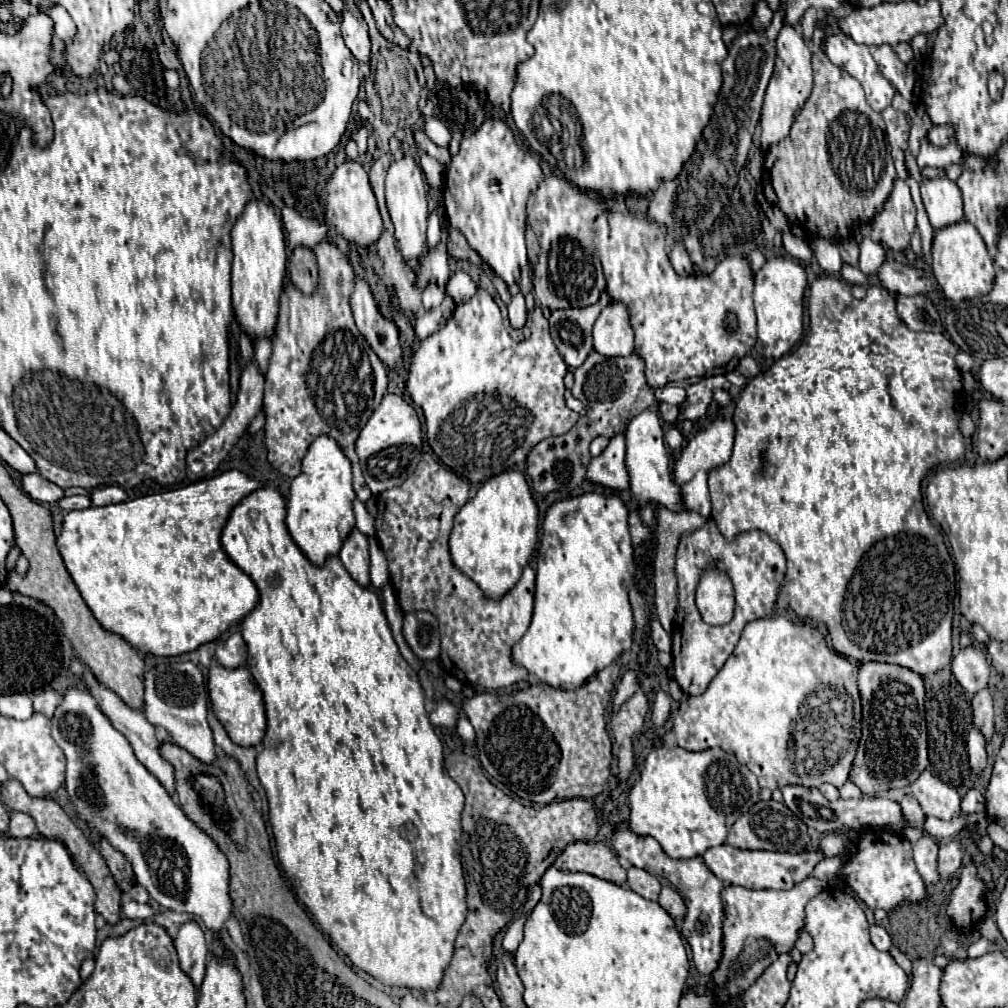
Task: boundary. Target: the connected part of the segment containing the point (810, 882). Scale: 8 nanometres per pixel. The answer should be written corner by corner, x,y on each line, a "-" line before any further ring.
808,877
788,891
774,889
746,889
730,885
724,889
724,957
722,967
714,971
714,981
718,983
718,993
722,1001
728,1001
732,995
742,993
758,975
776,959
778,953
790,951
798,941
804,923
804,907
824,889
824,883
816,877

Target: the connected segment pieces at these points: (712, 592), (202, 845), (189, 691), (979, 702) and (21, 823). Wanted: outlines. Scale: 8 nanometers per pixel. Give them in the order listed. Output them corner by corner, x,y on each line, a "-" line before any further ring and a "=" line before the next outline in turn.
710,565
696,587
696,607
708,625
726,625
734,617
734,587
726,571
=
70,685
62,703
56,707
52,717
52,737
62,747
66,755
66,791
72,803
76,805
80,817
88,823
88,827
96,829
102,837
110,841
110,845
122,851
134,869
136,883
146,887
150,897
158,901
164,909
170,911
188,911
194,917
200,917
204,925
214,933
216,939
222,939
222,931
226,929
226,921
232,915
230,901
230,873
228,861
218,851
216,843
198,831
190,819
186,819
184,811
172,801
166,789
154,779
154,775
136,759
128,739
114,729
110,719
98,707
98,701
86,687
=
194,663
158,665
146,673
144,679
144,715
154,727
164,727
174,743
190,751
206,765
216,761
216,745
206,721
206,687
200,669
=
988,687
974,695
972,711
974,711
974,723
980,727
982,735
990,739
994,733
994,697
=
10,815
8,833
12,837
32,837
36,833
36,825
28,815

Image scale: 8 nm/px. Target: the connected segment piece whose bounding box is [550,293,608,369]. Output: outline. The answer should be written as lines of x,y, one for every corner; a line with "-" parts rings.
602,293
602,299
594,307
554,311
550,315
550,333
554,345
570,367
580,367
586,355
592,351
592,327
606,303
606,293

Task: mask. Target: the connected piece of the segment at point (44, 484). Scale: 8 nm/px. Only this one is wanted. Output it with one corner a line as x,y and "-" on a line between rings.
26,473
26,475
22,475
20,481
22,481
22,489
32,499
38,499
40,503
52,503
52,501
62,499
62,495
64,495
58,485
50,483
48,479
44,479
38,473

